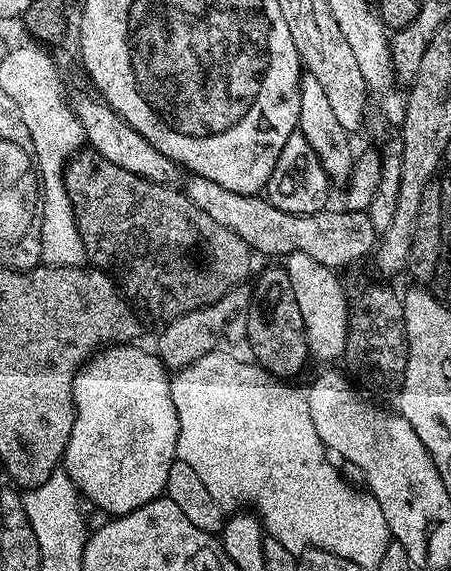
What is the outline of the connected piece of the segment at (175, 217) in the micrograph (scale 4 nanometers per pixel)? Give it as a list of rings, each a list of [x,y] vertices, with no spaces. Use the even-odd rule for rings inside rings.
[[[93,150],[79,151],[66,165],[64,175],[87,261],[93,267],[110,273],[152,315],[173,318],[208,306],[239,287],[249,274],[251,247],[227,226],[220,226],[219,222],[194,206],[185,191],[178,189],[177,192],[170,184],[157,184],[123,170],[116,166],[116,162],[108,162],[108,158]]]

